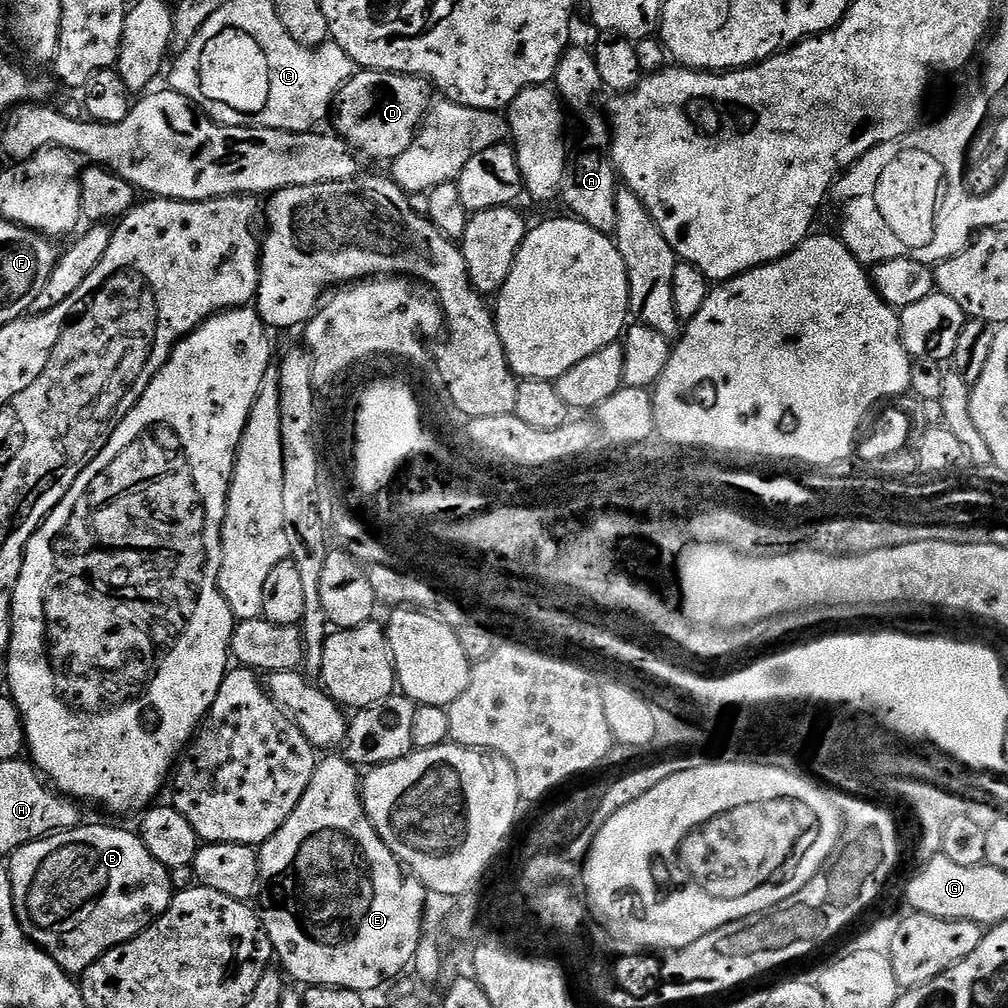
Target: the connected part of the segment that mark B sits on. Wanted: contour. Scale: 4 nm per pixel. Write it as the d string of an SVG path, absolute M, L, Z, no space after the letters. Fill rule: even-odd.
M88 822L22 846L11 853L8 864L12 901L22 930L69 974L83 974L102 954L145 932L170 906L172 876L170 869L146 850L143 838L135 831Z

